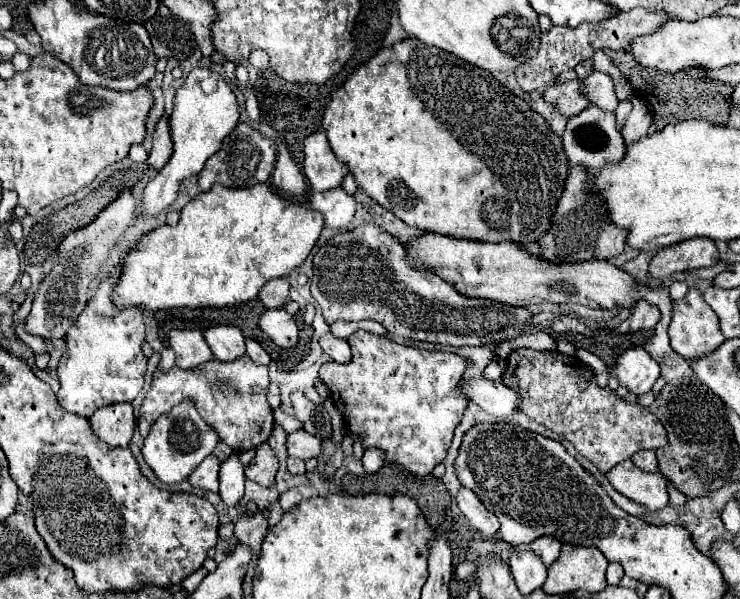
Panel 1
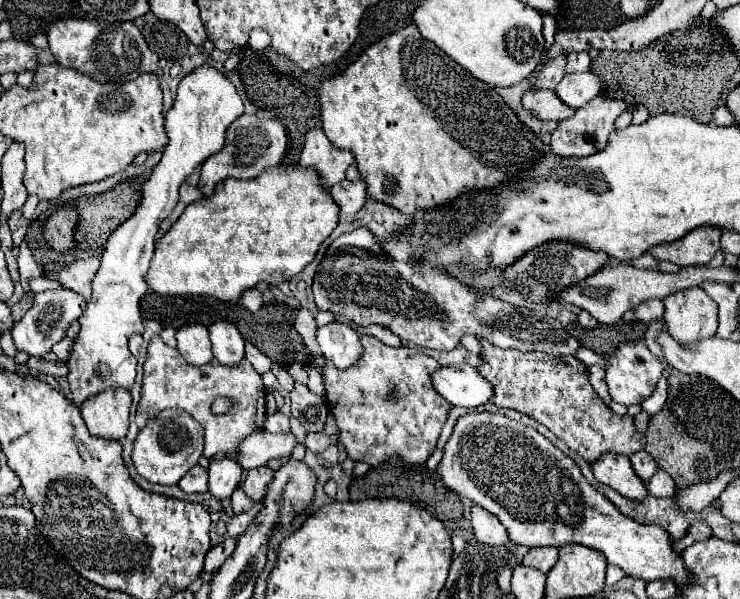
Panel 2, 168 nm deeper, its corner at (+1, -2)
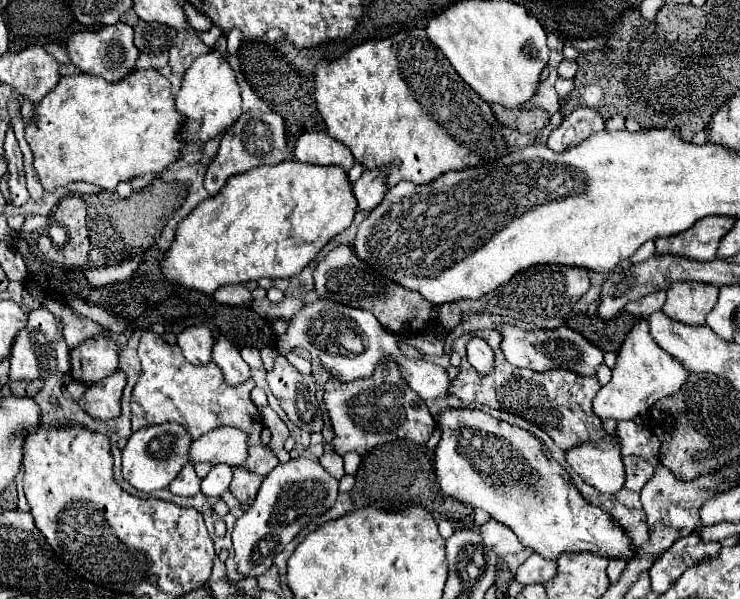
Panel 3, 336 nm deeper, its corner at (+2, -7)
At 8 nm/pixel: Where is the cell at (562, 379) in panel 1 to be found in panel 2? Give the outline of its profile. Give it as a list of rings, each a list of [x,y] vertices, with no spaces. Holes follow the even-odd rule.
[[[489,342],[483,344],[483,364],[479,366],[479,372],[483,378],[487,378],[495,388],[495,406],[499,408],[513,408],[521,414],[527,414],[547,426],[553,434],[557,434],[565,444],[579,452],[587,462],[597,462],[603,454],[625,454],[631,456],[645,448],[645,436],[637,432],[633,418],[629,414],[619,416],[609,406],[603,404],[599,394],[589,384],[589,370],[583,362],[579,362],[575,356],[551,356],[545,352],[521,352],[521,350],[507,350],[499,346],[491,346]]]

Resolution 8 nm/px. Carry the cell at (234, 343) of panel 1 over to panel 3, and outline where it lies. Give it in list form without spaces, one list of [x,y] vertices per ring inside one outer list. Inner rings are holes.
[[[218,337],[212,351],[212,361],[222,369],[224,381],[228,385],[240,385],[250,379],[250,367],[240,357],[240,351],[224,337]]]

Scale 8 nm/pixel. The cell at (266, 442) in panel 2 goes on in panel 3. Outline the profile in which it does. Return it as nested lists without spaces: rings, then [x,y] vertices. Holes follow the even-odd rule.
[[[234,427],[212,429],[190,443],[192,463],[226,463],[238,467],[246,461],[246,433]]]

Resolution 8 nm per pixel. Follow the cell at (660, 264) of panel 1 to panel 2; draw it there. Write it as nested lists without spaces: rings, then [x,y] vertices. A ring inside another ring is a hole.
[[[693,230],[687,238],[679,238],[679,242],[671,242],[671,246],[655,246],[649,250],[657,260],[673,262],[681,268],[685,266],[705,266],[713,260],[719,250],[719,230]]]

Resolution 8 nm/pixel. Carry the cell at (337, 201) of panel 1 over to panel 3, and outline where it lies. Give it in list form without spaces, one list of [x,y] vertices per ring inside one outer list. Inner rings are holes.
[[[366,169],[362,173],[362,177],[352,187],[352,191],[354,191],[356,199],[358,199],[358,209],[360,211],[374,209],[382,201],[386,189],[388,189],[386,169],[384,171],[382,169],[372,169],[372,171]]]

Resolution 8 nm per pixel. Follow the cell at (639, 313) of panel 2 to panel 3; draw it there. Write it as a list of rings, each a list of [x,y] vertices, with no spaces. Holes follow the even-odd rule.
[[[654,291],[650,295],[644,295],[642,299],[636,299],[636,301],[630,301],[626,305],[626,311],[636,315],[636,317],[648,317],[650,313],[658,311],[666,301],[666,291]]]

